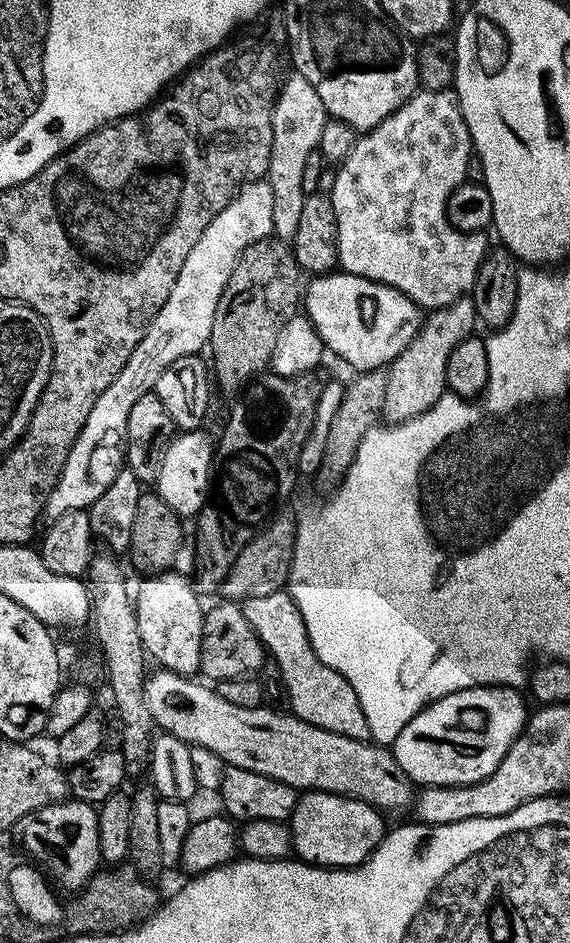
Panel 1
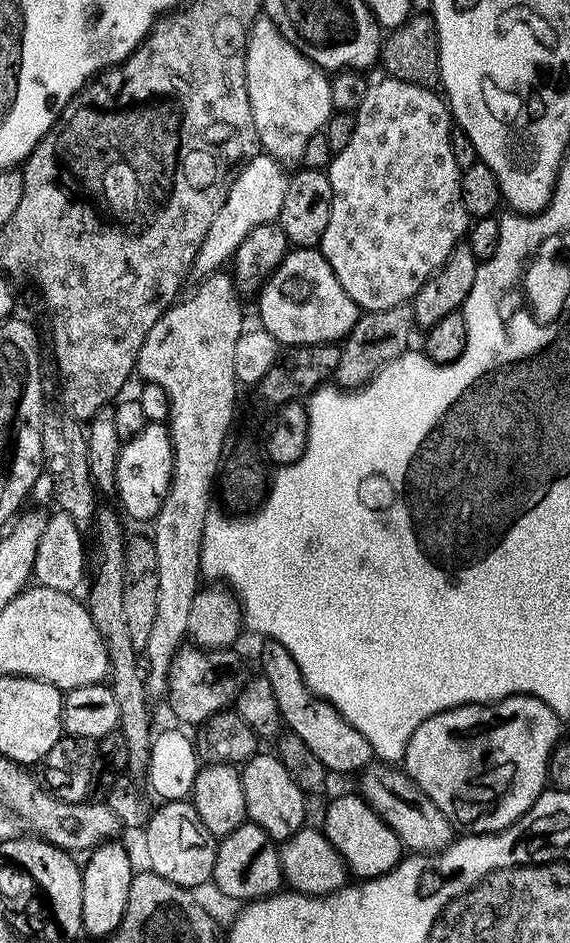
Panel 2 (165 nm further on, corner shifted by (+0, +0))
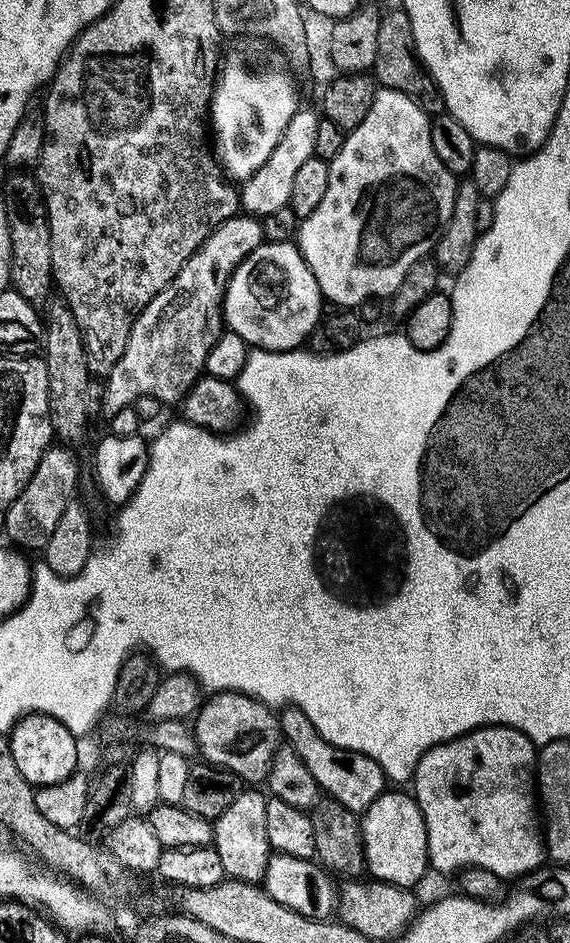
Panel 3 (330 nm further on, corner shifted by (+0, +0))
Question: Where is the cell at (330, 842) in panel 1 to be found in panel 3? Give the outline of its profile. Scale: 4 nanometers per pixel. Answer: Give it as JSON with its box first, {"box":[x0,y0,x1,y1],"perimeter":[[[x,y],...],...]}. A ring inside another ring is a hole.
{"box":[359,791,429,889],"perimeter":[[[384,791],[381,796],[374,798],[370,806],[364,809],[359,817],[360,845],[364,847],[364,863],[367,871],[373,872],[375,879],[381,884],[393,884],[395,888],[411,889],[411,884],[416,884],[424,876],[424,871],[429,871],[428,858],[428,831],[426,822],[422,818],[422,810],[416,805],[415,795],[404,792]]]}

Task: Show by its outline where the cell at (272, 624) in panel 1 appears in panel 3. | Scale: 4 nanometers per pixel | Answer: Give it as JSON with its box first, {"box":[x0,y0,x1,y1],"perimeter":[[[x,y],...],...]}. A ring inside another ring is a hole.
{"box":[278,706,386,814],"perimeter":[[[294,706],[285,707],[284,710],[278,716],[283,739],[287,747],[294,749],[296,756],[302,758],[306,770],[310,770],[314,782],[325,797],[338,801],[354,814],[360,814],[370,806],[370,802],[374,802],[374,798],[386,791],[384,771],[382,766],[378,766],[378,762],[374,762],[374,758],[326,742],[326,738],[318,734],[318,730],[310,722],[310,718],[302,714],[302,710]]]}

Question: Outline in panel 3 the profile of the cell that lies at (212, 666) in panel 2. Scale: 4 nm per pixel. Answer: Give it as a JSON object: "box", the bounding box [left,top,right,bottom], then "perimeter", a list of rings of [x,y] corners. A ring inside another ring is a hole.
{"box":[190,690,282,781],"perimeter":[[[220,690],[209,696],[212,697],[201,708],[199,705],[195,709],[196,721],[191,721],[190,724],[199,755],[204,755],[210,763],[217,764],[220,768],[229,768],[234,775],[241,776],[244,780],[263,781],[268,775],[268,769],[272,767],[272,755],[282,740],[277,713],[269,705],[244,692]]]}

